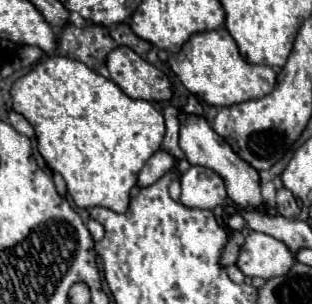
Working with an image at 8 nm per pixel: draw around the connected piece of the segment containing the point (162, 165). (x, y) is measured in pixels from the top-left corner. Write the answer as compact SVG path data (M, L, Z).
M159 150L155 152L149 162L143 166L143 170L139 172L139 178L137 178L137 186L139 188L147 188L151 184L155 184L159 178L163 178L169 170L173 168L173 158L165 152L165 150Z

